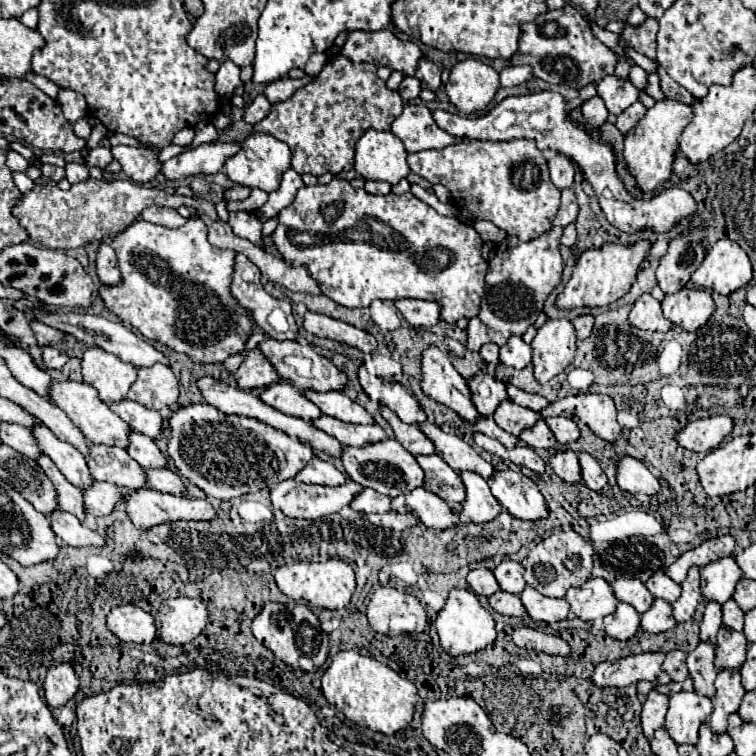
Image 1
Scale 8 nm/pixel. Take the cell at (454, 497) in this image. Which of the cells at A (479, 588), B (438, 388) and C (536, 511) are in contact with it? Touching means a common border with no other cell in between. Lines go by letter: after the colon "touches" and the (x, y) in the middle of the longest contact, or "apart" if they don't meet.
A: apart
B: apart
C: apart

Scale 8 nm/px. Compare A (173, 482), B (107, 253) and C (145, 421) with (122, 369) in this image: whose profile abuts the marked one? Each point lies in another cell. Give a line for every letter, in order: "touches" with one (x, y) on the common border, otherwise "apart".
A: apart
B: apart
C: touches (117, 401)

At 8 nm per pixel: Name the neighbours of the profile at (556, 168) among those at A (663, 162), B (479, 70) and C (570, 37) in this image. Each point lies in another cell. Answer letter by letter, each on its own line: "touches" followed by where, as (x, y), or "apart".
A: apart
B: apart
C: apart

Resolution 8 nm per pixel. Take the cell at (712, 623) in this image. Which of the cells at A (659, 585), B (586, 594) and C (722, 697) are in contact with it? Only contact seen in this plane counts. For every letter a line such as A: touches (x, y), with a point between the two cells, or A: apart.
A: apart
B: apart
C: apart

